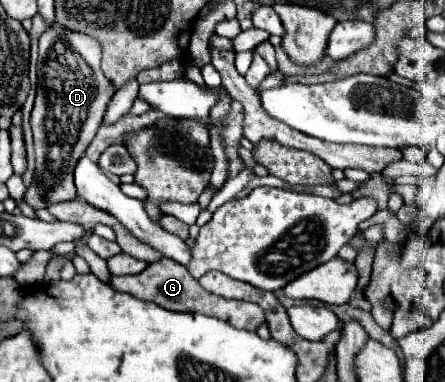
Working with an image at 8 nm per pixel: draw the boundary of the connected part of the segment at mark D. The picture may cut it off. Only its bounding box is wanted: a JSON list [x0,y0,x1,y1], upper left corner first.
[25,22,117,210]

